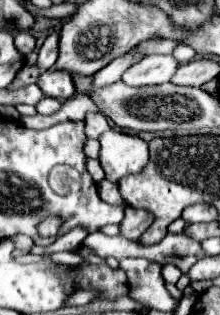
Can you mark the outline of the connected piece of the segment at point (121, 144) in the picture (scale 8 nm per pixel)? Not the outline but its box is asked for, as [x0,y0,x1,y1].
[99,130,149,182]

